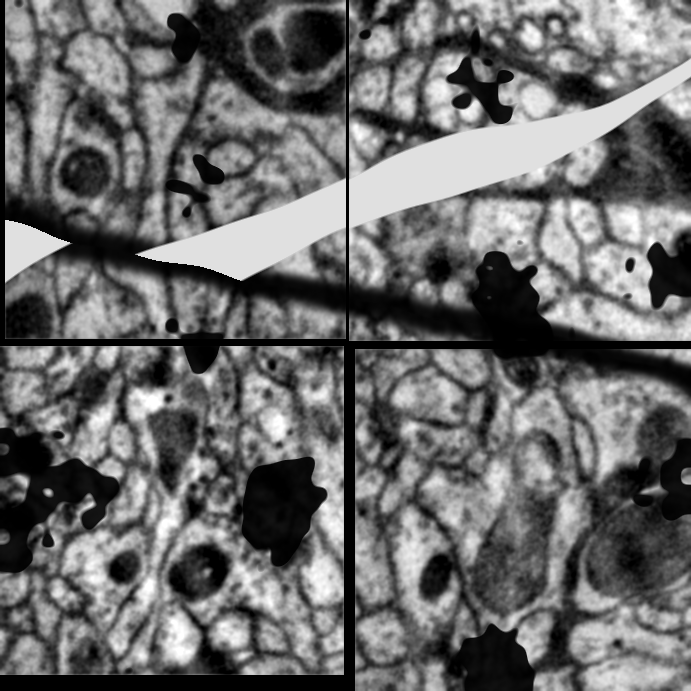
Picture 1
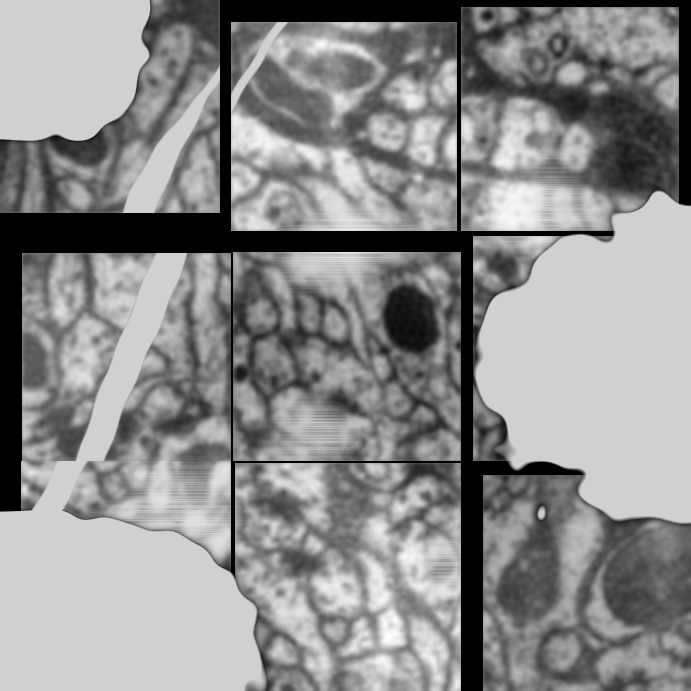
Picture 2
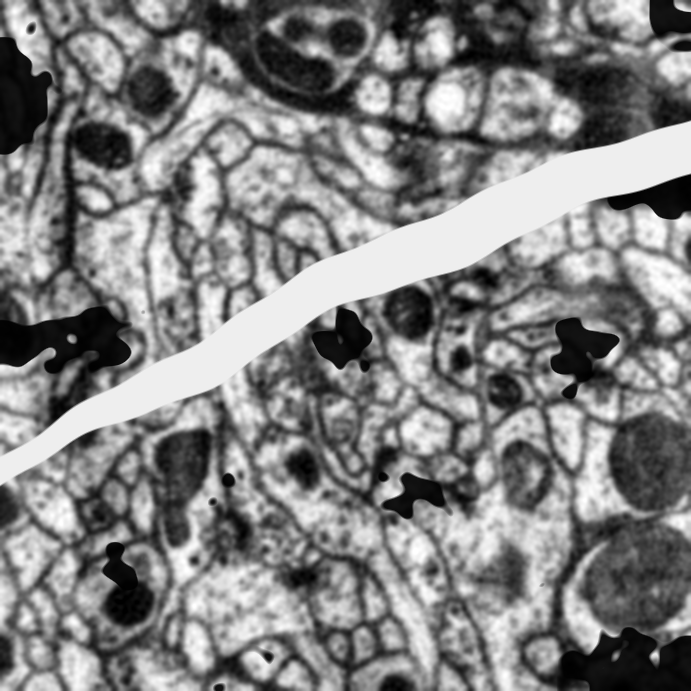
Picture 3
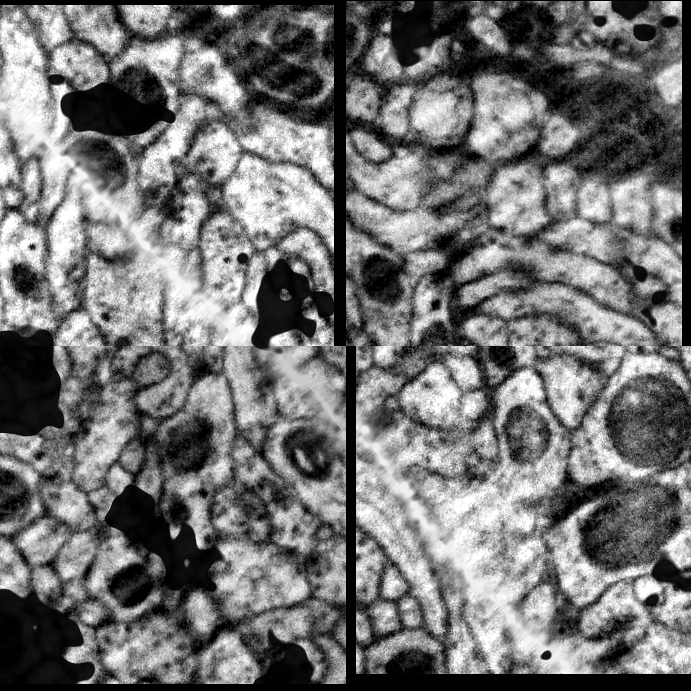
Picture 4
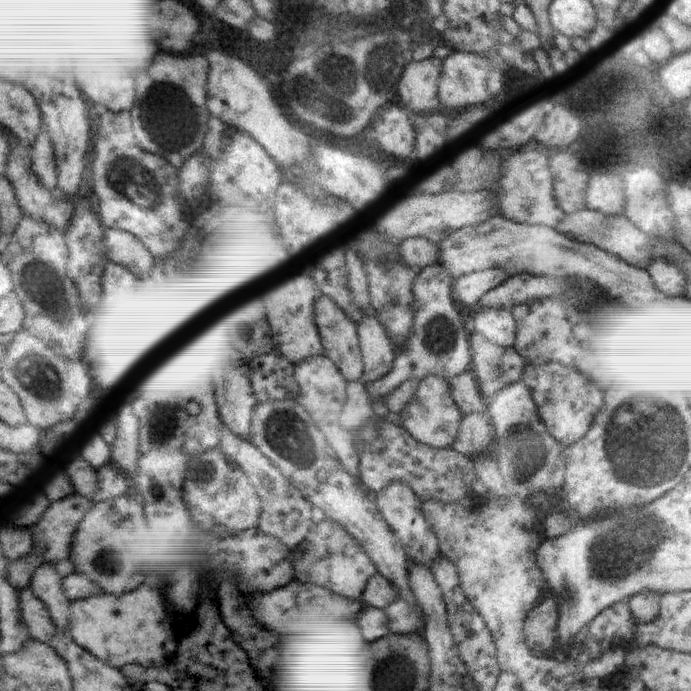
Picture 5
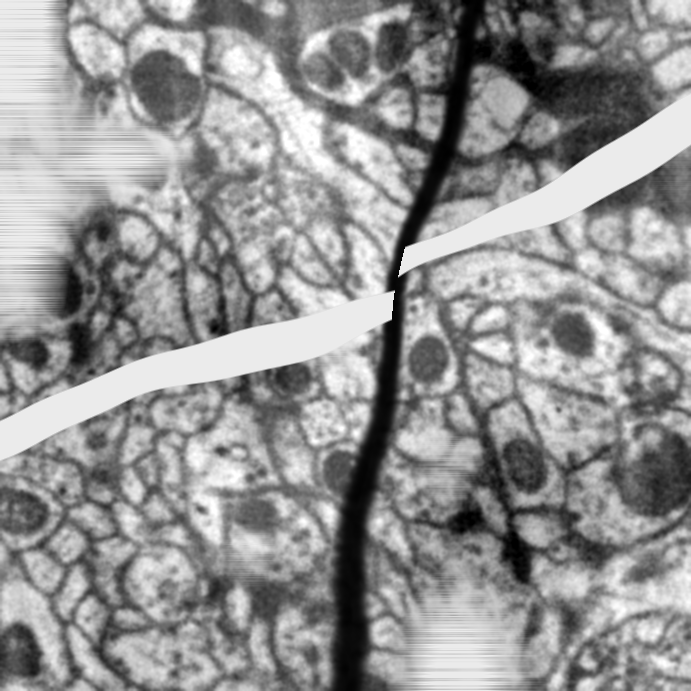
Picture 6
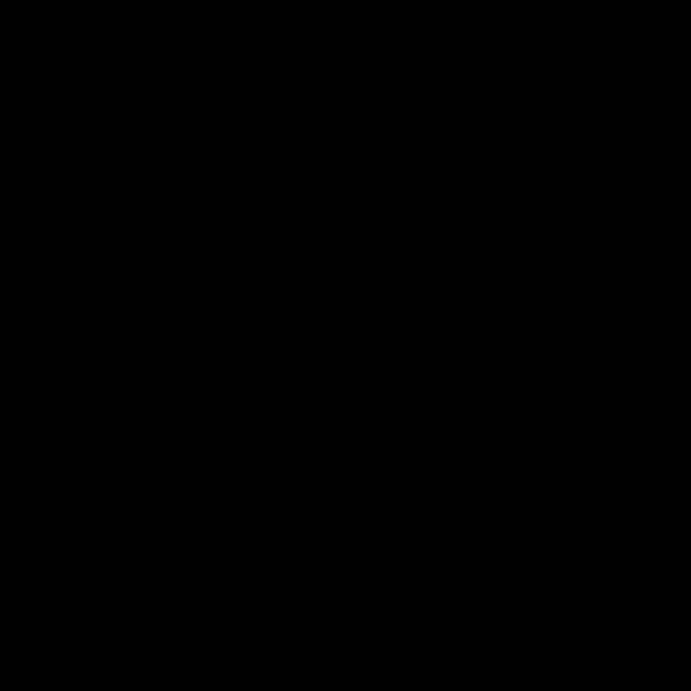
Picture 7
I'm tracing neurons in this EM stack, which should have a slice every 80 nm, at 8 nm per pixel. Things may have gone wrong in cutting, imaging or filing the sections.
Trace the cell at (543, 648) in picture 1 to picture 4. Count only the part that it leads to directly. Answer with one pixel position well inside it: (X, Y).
(543, 607)

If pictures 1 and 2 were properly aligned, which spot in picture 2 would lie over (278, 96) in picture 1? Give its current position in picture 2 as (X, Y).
(279, 118)

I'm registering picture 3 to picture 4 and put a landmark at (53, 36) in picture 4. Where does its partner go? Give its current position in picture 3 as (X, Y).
(65, 25)

